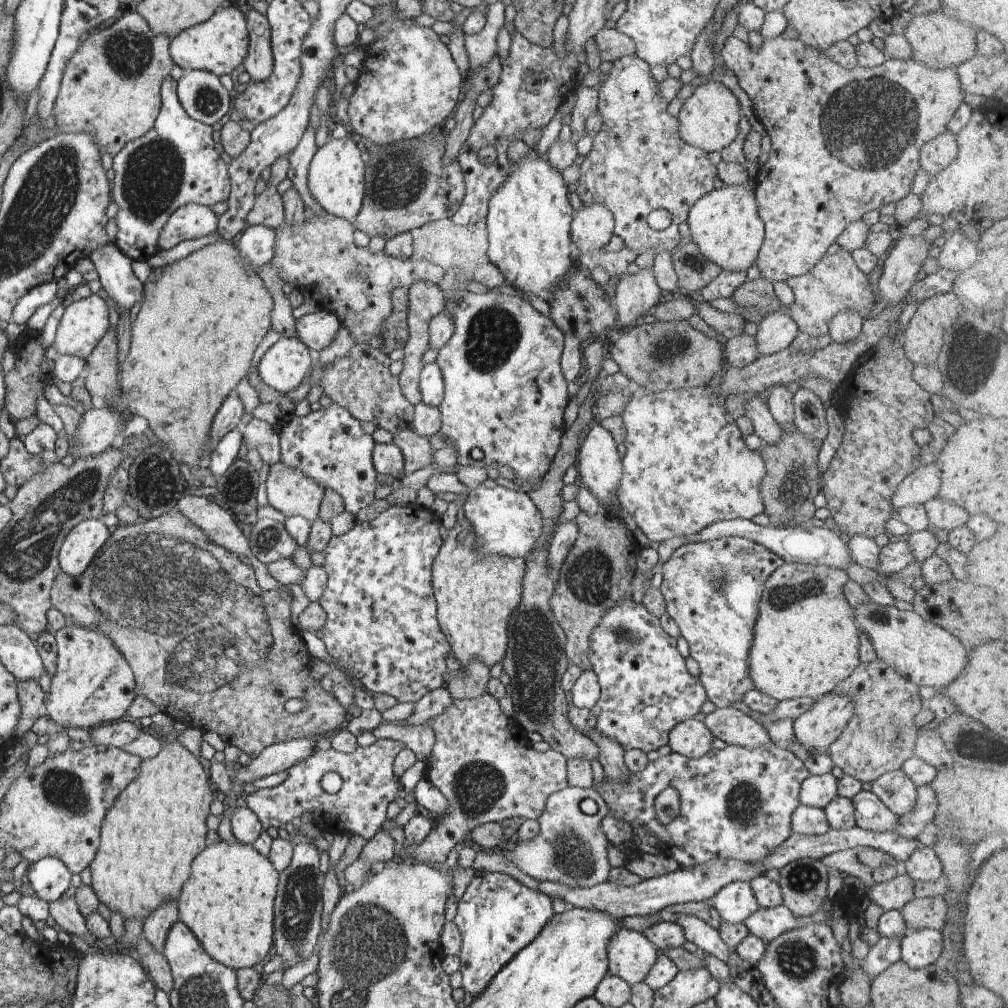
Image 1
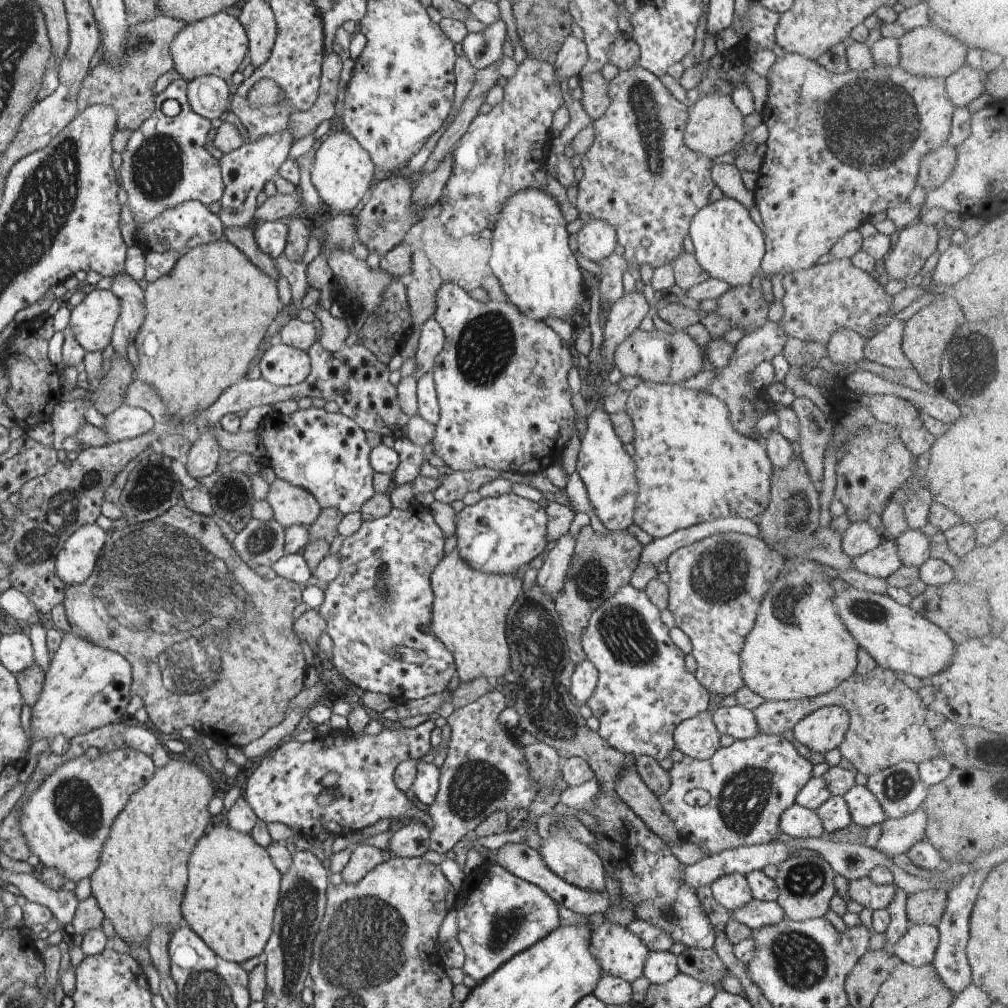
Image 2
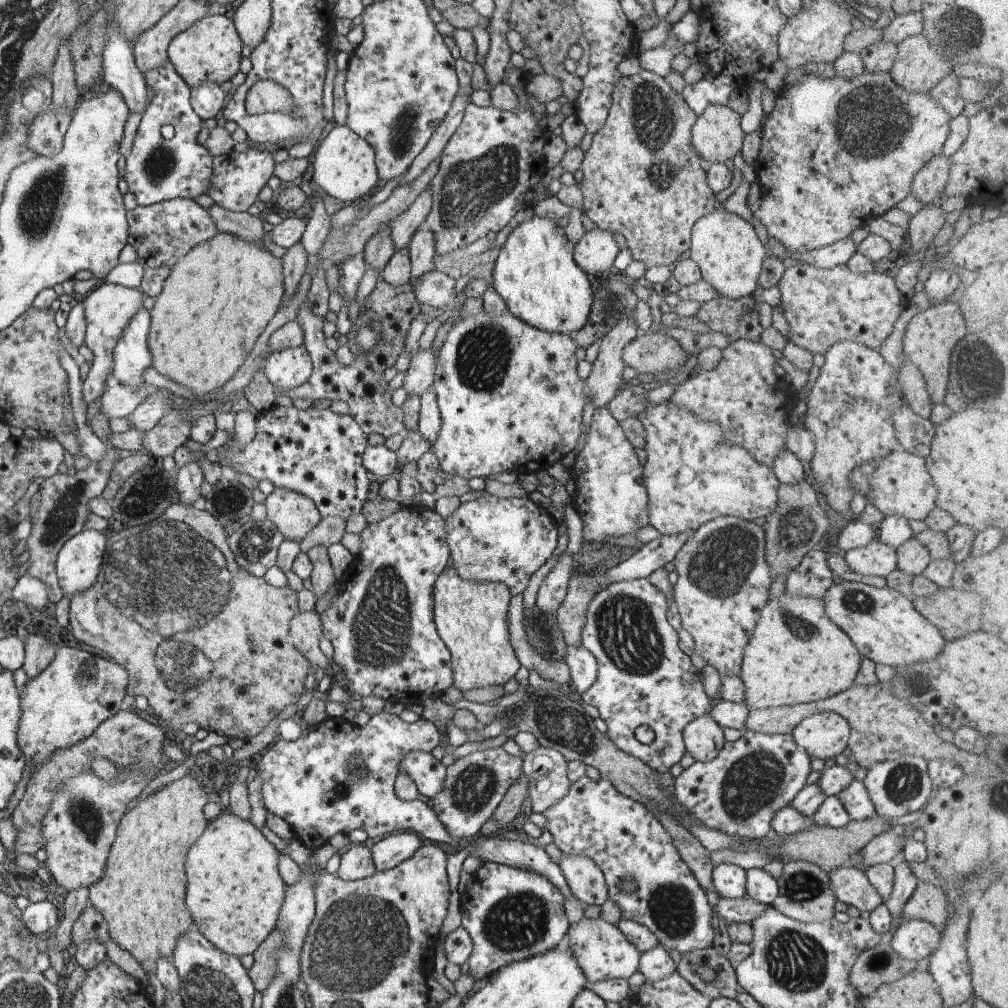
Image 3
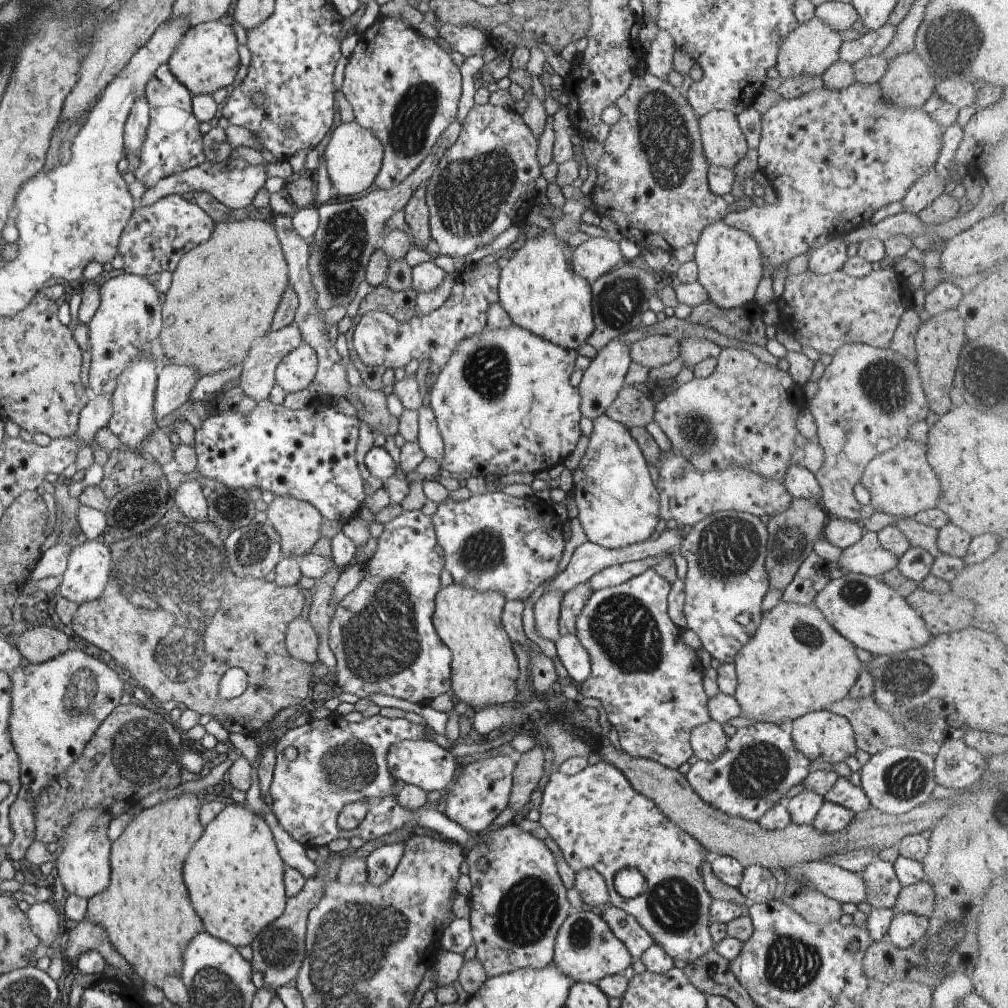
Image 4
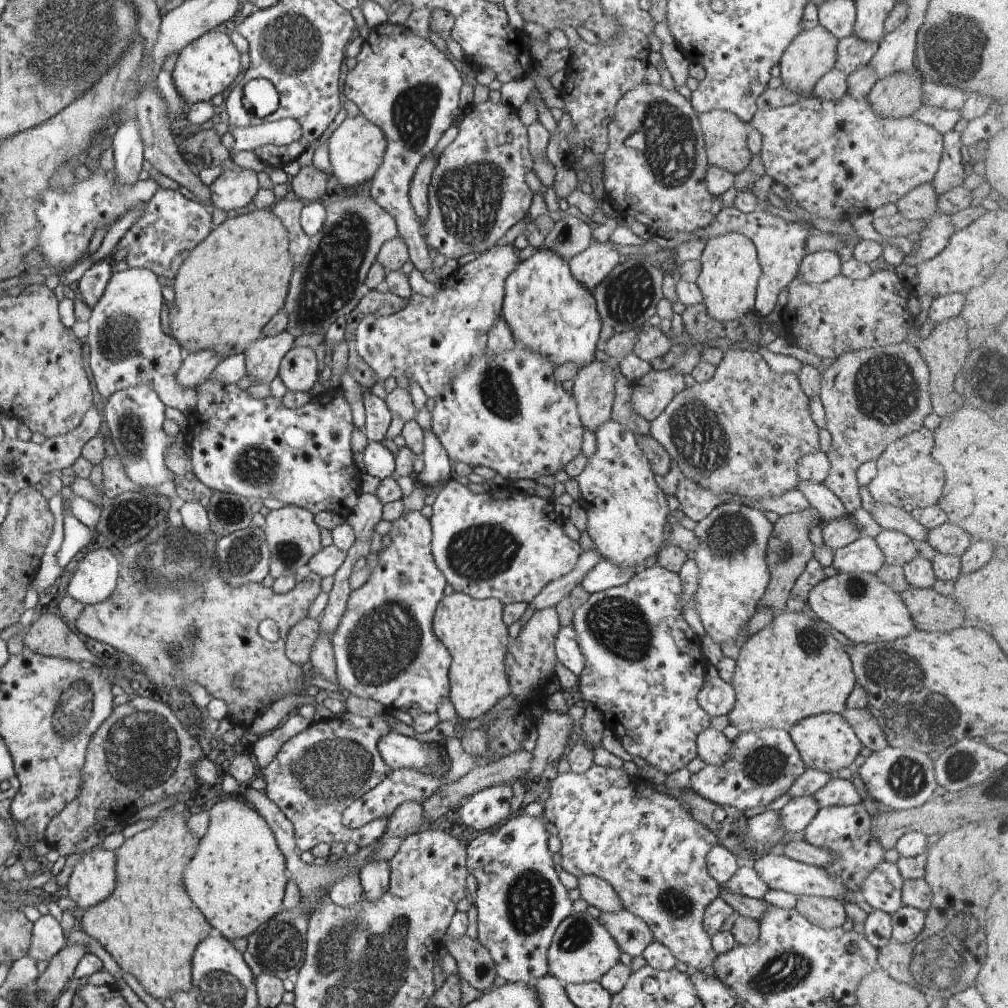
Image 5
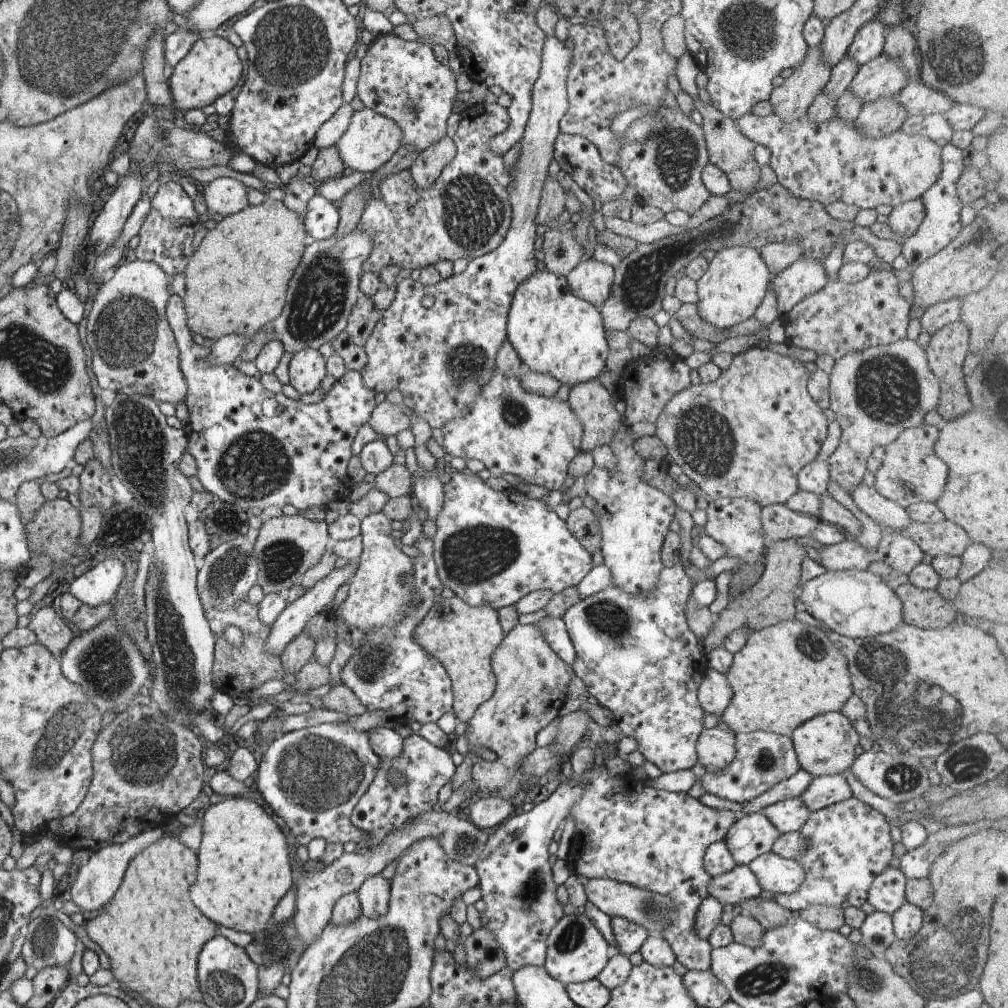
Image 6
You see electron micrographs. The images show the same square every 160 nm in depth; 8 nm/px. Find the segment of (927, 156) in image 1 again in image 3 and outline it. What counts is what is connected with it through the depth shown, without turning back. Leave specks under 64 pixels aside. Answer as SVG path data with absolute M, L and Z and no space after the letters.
M940 155L930 159L915 175L911 182L911 195L923 206L941 201L949 181L950 162Z

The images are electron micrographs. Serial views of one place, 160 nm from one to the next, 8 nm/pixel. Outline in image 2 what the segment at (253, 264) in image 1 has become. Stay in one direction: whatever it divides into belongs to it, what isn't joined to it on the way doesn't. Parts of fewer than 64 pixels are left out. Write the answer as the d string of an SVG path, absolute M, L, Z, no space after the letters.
M286 220L259 222L255 226L258 246L272 258L278 258L283 254L288 235L289 226Z

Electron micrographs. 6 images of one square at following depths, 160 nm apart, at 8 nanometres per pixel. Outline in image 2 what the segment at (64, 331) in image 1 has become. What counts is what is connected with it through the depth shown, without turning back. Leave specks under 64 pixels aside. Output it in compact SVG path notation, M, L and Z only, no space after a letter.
M94 286L87 290L80 304L71 308L69 325L86 352L102 352L111 344L120 315L120 297L110 289L98 289Z

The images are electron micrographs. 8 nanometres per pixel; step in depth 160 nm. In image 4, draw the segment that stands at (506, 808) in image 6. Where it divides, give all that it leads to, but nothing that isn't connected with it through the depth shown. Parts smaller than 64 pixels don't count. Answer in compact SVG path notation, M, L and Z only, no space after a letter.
M494 756L459 767L451 785L447 788L445 816L464 828L467 833L485 834L492 822L508 807L508 796L512 791L515 756Z

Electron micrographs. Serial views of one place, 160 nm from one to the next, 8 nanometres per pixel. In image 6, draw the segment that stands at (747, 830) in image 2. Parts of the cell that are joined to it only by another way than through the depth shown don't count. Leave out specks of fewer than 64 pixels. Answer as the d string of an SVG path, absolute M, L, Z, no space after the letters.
M760 730L749 734L740 732L735 734L735 737L734 760L718 772L706 772L704 776L697 778L708 794L743 805L750 800L756 800L770 788L774 788L776 784L791 778L801 770L790 737Z

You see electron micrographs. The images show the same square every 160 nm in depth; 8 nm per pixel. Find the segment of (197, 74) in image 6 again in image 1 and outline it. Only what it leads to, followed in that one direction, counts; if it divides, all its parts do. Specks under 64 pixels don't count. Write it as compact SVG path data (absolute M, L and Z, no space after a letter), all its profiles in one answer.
M225 5L218 9L207 21L180 32L172 39L170 53L172 60L184 72L194 70L210 71L216 76L230 74L243 63L249 47L249 32L244 11Z

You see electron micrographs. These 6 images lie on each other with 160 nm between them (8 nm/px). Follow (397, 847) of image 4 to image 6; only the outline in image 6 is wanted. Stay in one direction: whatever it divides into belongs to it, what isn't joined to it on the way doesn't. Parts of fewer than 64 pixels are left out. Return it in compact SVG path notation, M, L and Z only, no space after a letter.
M378 875L364 880L357 891L361 915L368 916L368 918L382 918L388 912L391 892L388 881Z

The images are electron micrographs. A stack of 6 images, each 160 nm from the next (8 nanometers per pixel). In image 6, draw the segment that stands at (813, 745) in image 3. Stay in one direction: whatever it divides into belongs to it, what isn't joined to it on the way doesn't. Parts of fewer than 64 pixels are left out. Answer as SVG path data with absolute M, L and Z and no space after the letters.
M841 711L814 716L800 724L792 732L791 740L801 769L814 777L843 775L856 761L856 746L859 745L858 732Z

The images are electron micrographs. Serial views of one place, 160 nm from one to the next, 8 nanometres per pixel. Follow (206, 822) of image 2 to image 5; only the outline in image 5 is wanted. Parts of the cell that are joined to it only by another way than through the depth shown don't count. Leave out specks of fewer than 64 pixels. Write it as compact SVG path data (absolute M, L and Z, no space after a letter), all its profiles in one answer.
M190 811L158 816L148 830L126 839L116 850L116 884L112 895L97 906L86 909L82 930L97 940L124 973L130 973L150 996L168 1004L172 994L192 990L191 963L196 946L214 933L213 927L190 899L183 882L184 868L192 860L200 838L187 828Z

